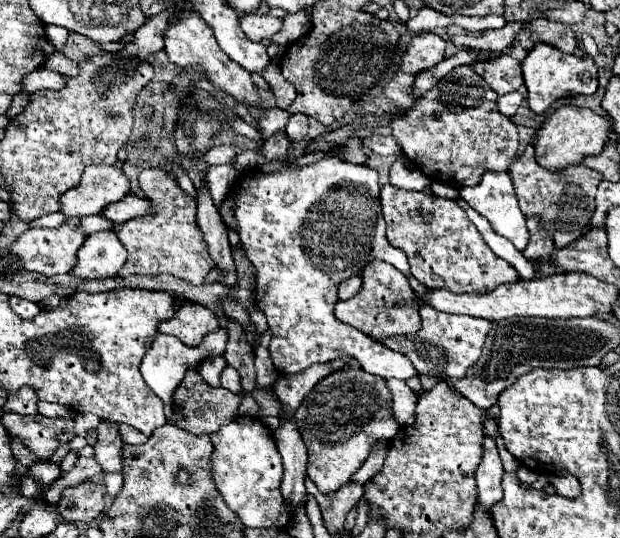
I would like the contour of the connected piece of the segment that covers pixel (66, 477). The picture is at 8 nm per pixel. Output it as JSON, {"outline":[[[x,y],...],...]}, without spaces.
{"outline":[[[78,458],[76,468],[70,470],[70,472],[66,472],[66,474],[62,474],[62,476],[52,484],[52,488],[46,492],[46,500],[52,502],[52,504],[56,504],[58,498],[60,498],[62,488],[66,488],[66,486],[70,486],[70,484],[78,484],[78,482],[82,482],[82,480],[90,480],[90,478],[94,478],[94,476],[100,474],[100,472],[102,472],[102,468],[96,464],[96,458]]]}

